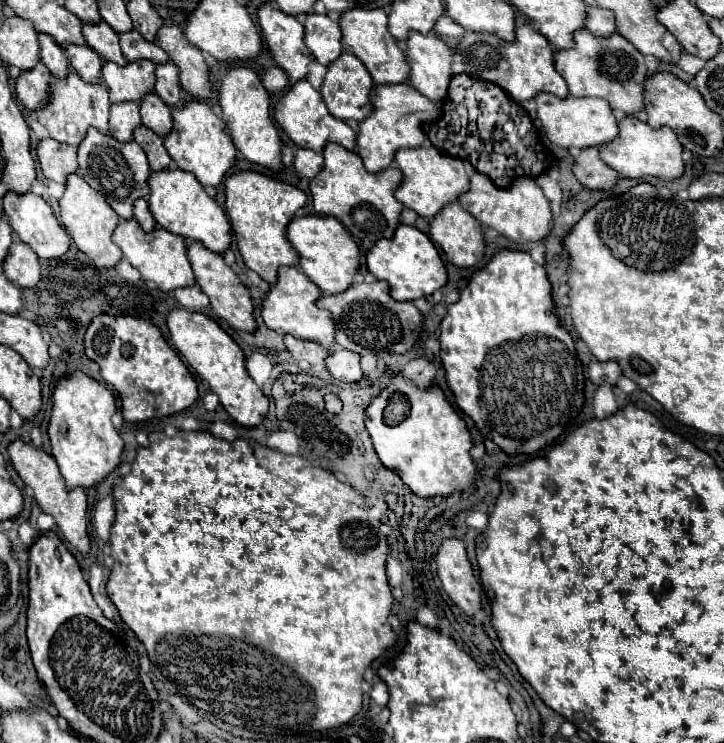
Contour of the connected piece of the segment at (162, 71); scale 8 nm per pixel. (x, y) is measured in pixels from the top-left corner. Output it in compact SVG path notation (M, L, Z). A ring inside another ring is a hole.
M173 62L167 64L159 64L155 70L157 82L155 82L155 92L159 94L159 98L167 104L167 106L175 106L179 102L179 92L181 92L181 84L179 84L179 68Z

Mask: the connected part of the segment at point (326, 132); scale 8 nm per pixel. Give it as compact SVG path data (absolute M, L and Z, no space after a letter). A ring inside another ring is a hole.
M301 80L301 82L293 84L291 90L277 102L277 106L275 106L275 120L287 132L287 136L301 148L309 148L309 150L321 154L325 144L335 142L335 144L341 144L347 150L355 150L357 132L347 122L337 120L337 118L333 118L329 114L321 94L307 80Z

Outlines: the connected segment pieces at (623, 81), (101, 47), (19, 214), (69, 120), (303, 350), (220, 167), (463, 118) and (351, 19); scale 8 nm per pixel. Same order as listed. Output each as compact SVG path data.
M587 30L575 32L575 48L555 52L555 68L565 78L571 96L605 98L613 110L623 110L629 116L645 108L645 60L641 52L635 50L635 46L619 34L613 34L609 38L597 38Z
M105 22L85 24L83 36L85 36L87 46L93 48L99 56L103 56L103 60L115 62L119 66L127 64L127 58L121 54L121 48L119 48L119 36L109 24Z
M7 192L3 196L3 210L5 210L5 216L7 216L13 232L19 236L19 240L29 244L41 260L61 258L69 250L71 238L69 238L67 230L57 222L57 218L53 214L53 208L41 196L35 196L31 192L27 192L27 194Z
M71 68L69 78L55 80L51 84L51 100L37 112L37 120L49 130L49 136L57 142L79 146L87 134L87 128L93 126L103 134L109 134L109 92L105 84L87 84Z
M285 336L285 346L291 352L291 356L297 362L307 362L307 364L323 364L323 360L329 356L329 352L309 340L299 340L293 336Z
M191 100L185 104L183 110L173 110L173 130L169 136L165 136L165 148L173 162L179 166L179 170L195 174L195 178L203 186L217 188L225 174L235 166L235 154L237 148L231 140L231 136L225 130L225 124L219 116L213 114L213 110L199 102Z
M467 74L451 80L449 94L443 102L443 118L429 126L427 138L439 152L467 160L499 188L509 188L519 176L537 178L547 170L547 164L539 164L543 142L523 106L513 102L499 86Z
M353 8L347 10L341 20L339 26L343 30L343 50L357 56L365 68L369 70L373 82L379 84L401 84L409 80L409 64L407 64L407 56L401 50L401 46L397 44L397 40L389 34L387 30L387 14L379 8L367 10L367 8Z

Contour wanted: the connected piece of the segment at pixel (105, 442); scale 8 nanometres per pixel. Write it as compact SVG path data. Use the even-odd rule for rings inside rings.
M73 372L71 376L57 382L57 388L53 392L49 438L53 458L61 468L67 488L97 486L119 466L123 440L111 424L111 416L115 414L115 410L115 394L83 372Z

